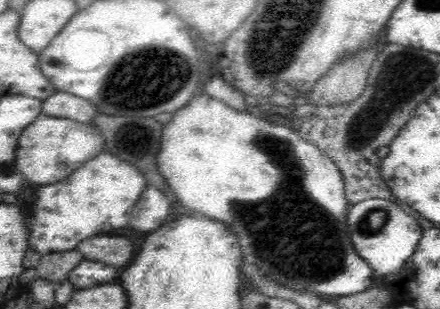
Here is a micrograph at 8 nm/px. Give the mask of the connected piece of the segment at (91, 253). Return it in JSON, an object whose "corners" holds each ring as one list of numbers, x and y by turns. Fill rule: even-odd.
{"corners":[[89,237,77,245,77,249,85,255,89,261,101,261,105,265,110,265,122,269,131,263,135,249,129,239,125,237]]}

